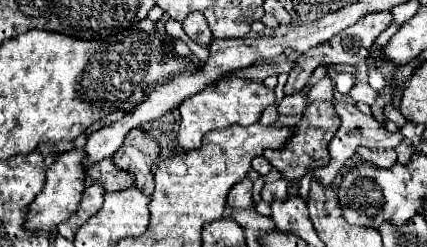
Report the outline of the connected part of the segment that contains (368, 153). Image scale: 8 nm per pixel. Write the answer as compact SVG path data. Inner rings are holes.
M360 147L358 155L366 161L378 165L378 167L390 167L396 161L396 151L394 149L366 149L366 147Z

